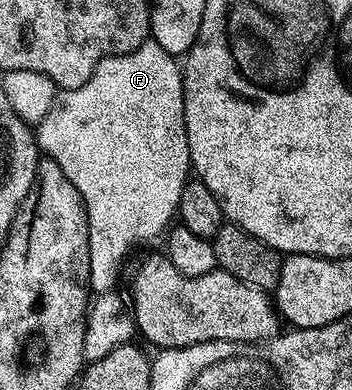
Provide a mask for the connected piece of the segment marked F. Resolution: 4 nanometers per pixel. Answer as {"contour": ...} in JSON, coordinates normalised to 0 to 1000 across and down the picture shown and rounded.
{"contour":[[[423,97],[412,110],[401,110],[375,136],[321,141],[295,156],[284,156],[284,167],[273,167],[267,179],[267,195],[247,213],[202,233],[176,233],[156,251],[148,279],[136,279],[136,300],[125,300],[125,310],[114,310],[102,321],[102,354],[111,379],[125,390],[128,405],[153,408],[159,423],[170,423],[170,433],[182,433],[182,454],[193,454],[193,464],[205,464],[205,474],[216,474],[216,485],[244,528],[250,649],[256,651],[256,744],[267,751],[321,749],[335,736],[330,733],[335,726],[335,692],[347,685],[347,662],[366,649],[369,631],[398,613],[438,613],[449,600],[457,605],[486,579],[489,564],[506,549],[511,495],[545,449],[534,341],[528,338],[528,313],[523,310],[517,172],[509,154],[497,144],[477,138],[466,126],[455,126],[455,115],[443,115],[443,105]]]}

